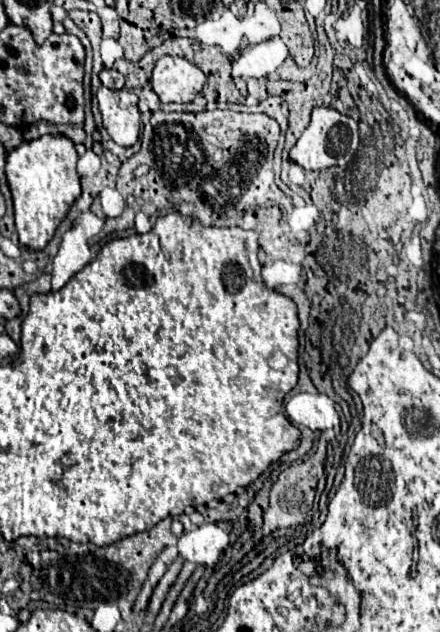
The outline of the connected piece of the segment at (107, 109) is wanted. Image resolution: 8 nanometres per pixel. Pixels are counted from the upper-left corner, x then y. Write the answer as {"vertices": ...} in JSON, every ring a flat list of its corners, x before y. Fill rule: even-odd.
{"vertices":[[100,87,96,97,100,103,104,129,118,145,132,147,140,135,138,97,128,89,112,91,108,87]]}

